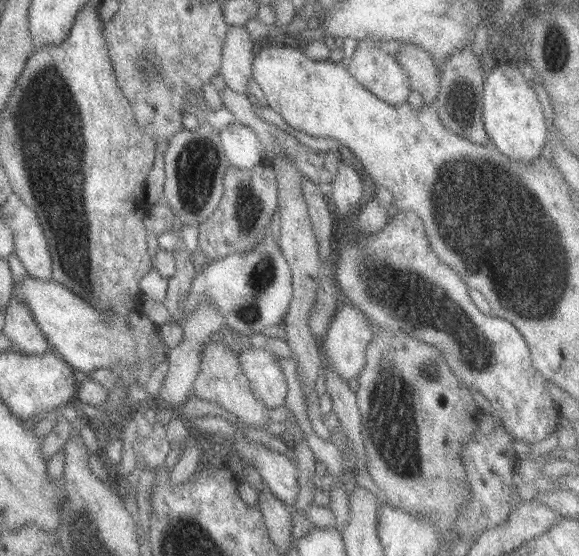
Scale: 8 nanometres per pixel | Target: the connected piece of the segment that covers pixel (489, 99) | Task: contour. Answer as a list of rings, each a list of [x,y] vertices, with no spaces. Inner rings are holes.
[[[495,66],[484,78],[481,96],[481,121],[494,148],[514,162],[530,162],[540,156],[546,142],[546,124],[532,88],[516,66]]]

